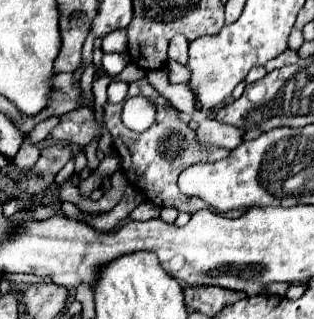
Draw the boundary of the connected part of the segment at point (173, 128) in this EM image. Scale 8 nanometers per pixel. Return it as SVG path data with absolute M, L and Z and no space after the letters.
M139 79L139 81L133 81L129 85L129 97L135 97L135 95L145 95L153 101L159 101L161 107L161 119L157 119L145 133L135 133L131 129L127 129L121 121L121 109L123 109L123 103L117 103L117 105L111 105L111 103L105 103L105 123L107 123L107 129L111 131L113 135L113 145L115 145L115 151L117 155L121 157L121 167L125 169L125 175L131 183L135 183L135 187L139 191L145 193L145 197L155 203L157 207L177 207L181 211L189 211L189 213L195 213L199 209L207 209L209 205L197 197L187 197L179 191L177 187L177 175L197 163L197 161L215 161L215 159L223 159L229 155L227 149L221 149L221 147L199 147L195 145L193 137L195 137L195 131L187 127L187 123L181 123L181 119L177 117L177 113L171 109L167 111L165 109L165 103L167 99L161 97L151 85L147 79Z

